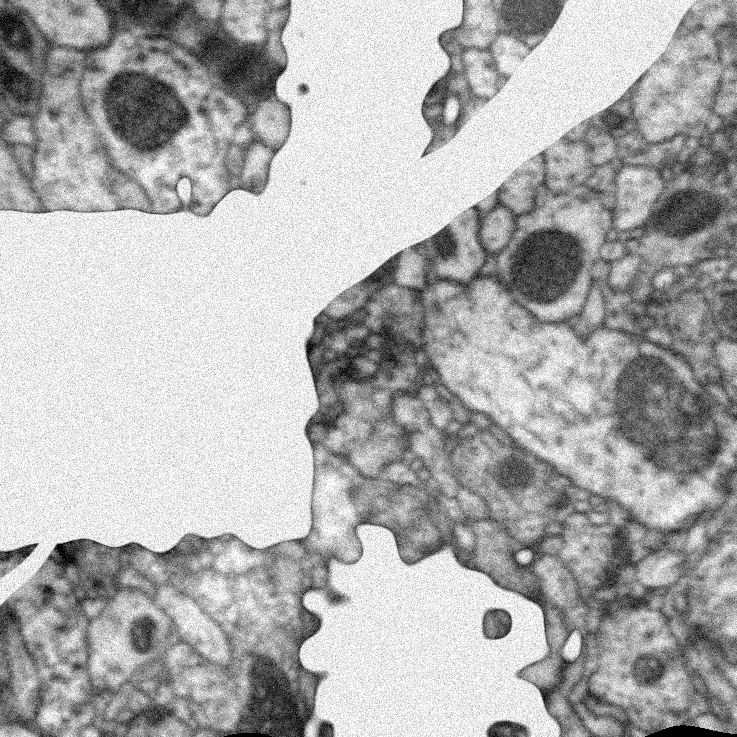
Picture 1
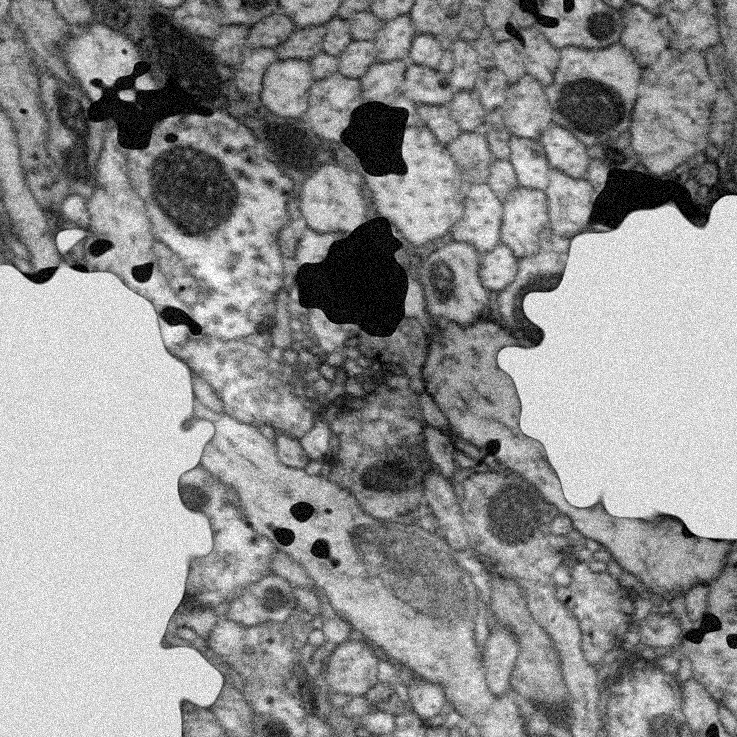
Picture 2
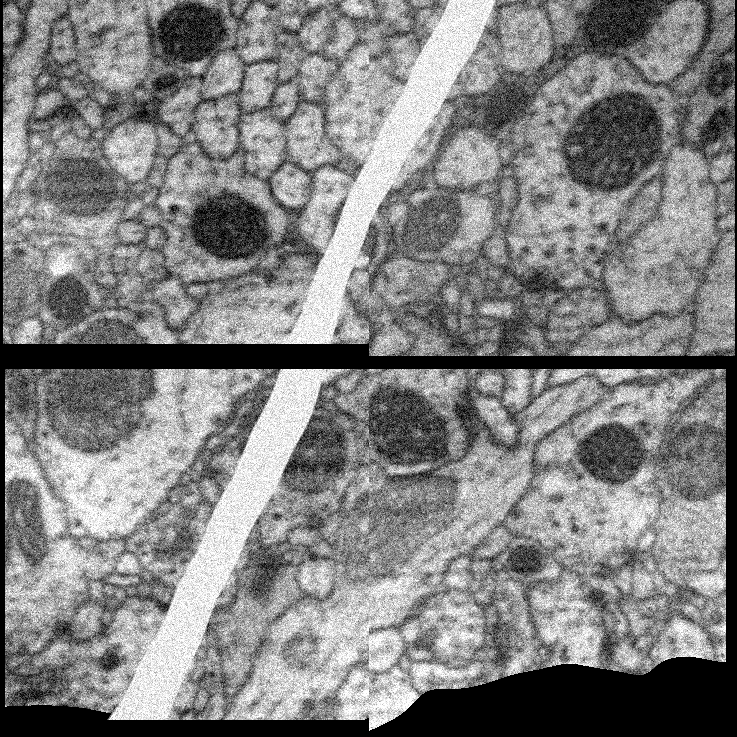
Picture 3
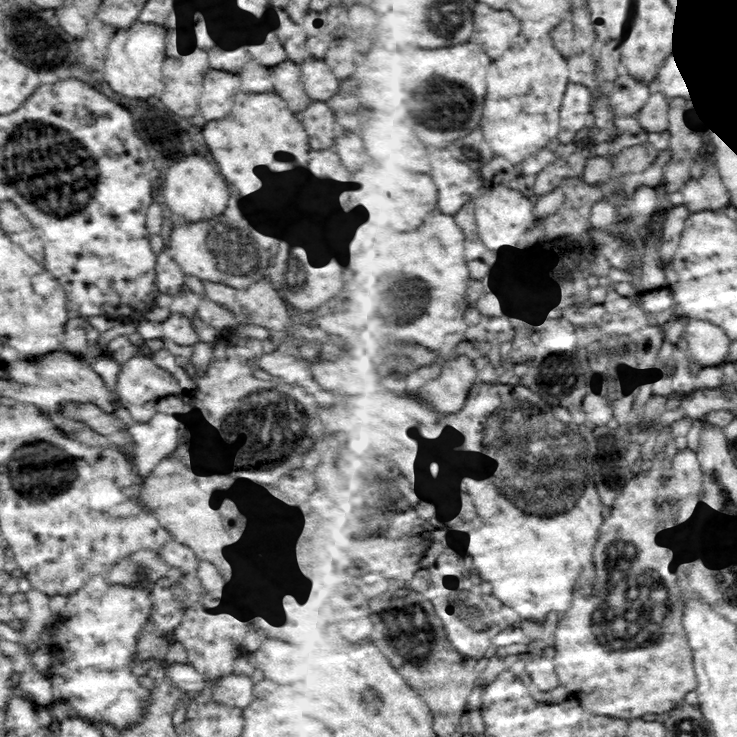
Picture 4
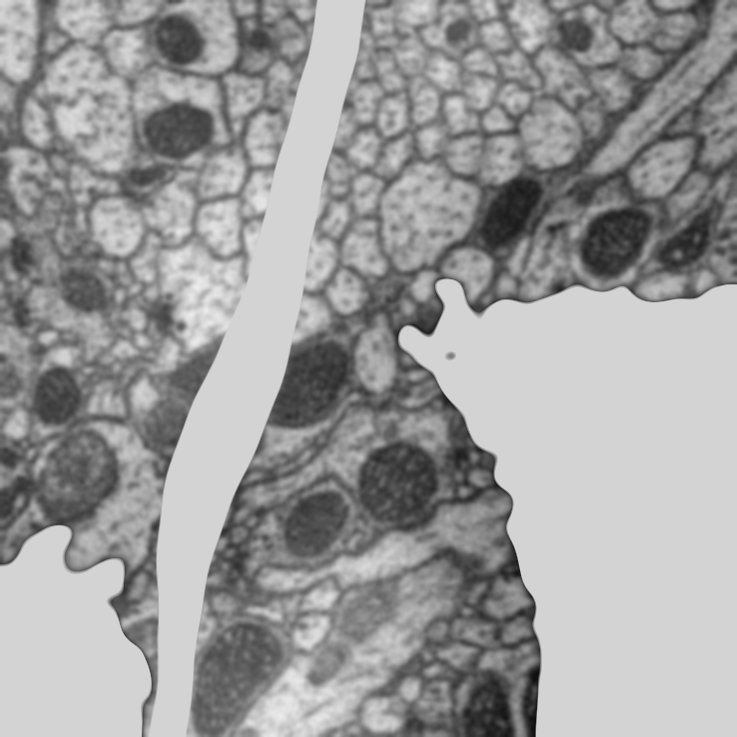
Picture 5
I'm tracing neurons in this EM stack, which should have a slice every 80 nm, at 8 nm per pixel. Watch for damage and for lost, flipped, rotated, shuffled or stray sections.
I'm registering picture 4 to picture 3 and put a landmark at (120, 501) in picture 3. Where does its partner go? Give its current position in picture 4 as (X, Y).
(518, 564)

